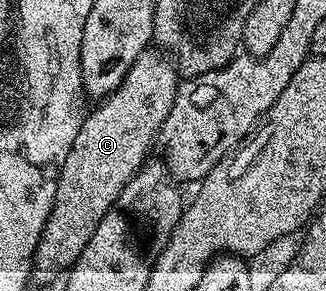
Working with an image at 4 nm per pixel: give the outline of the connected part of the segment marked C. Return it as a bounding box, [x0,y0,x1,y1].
[33,49,179,273]

